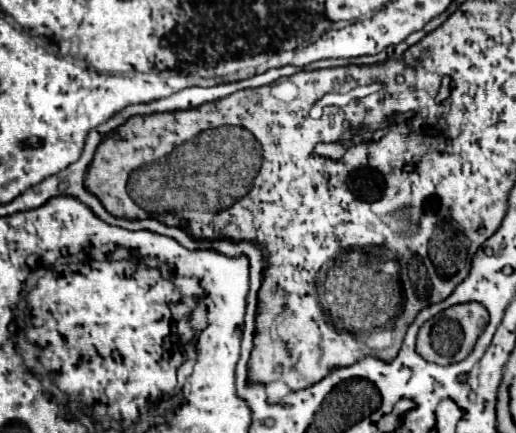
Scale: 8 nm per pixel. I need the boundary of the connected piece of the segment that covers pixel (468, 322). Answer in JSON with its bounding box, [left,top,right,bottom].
[415,302,489,364]

